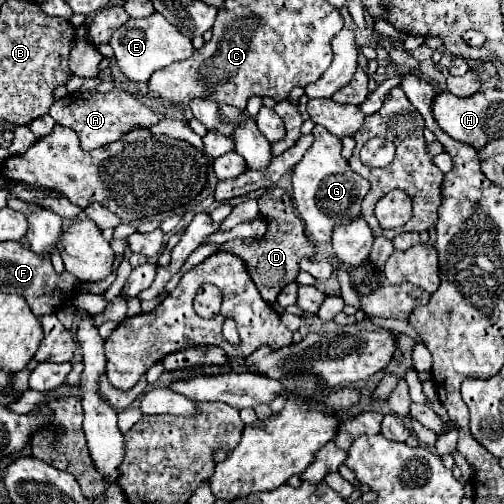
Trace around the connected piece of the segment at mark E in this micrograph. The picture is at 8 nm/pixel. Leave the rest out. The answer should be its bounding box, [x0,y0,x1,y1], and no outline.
[109,12,193,82]

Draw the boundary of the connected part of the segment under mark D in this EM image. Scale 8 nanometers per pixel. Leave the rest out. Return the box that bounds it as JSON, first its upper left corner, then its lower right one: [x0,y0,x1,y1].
[221,188,317,304]

